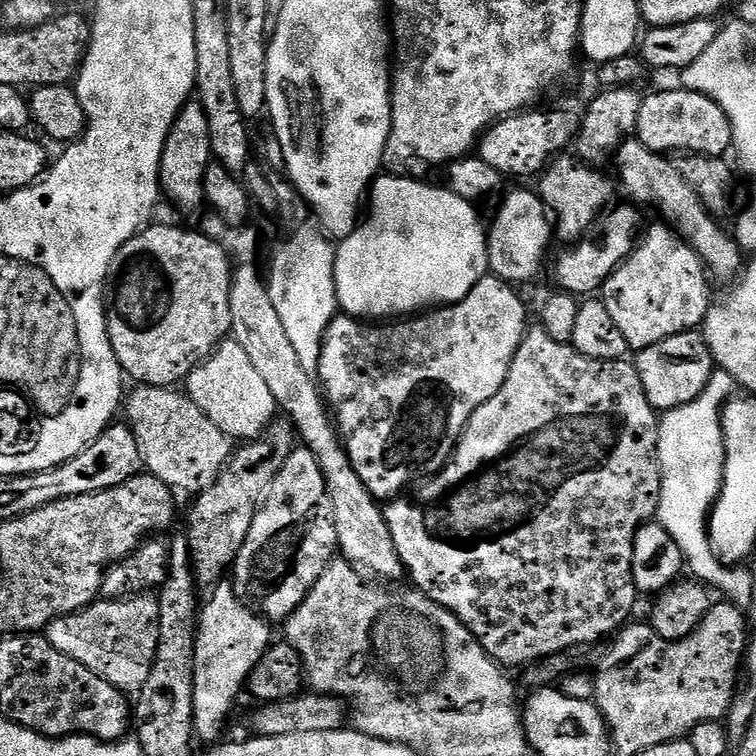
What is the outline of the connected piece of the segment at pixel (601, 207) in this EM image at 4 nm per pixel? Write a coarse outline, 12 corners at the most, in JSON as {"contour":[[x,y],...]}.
{"contour":[[575,155],[549,160],[538,195],[555,235],[579,241],[617,185]]}

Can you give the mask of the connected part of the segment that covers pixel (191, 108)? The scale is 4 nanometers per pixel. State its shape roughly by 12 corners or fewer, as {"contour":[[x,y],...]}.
{"contour":[[199,102],[176,115],[160,186],[184,208],[205,203],[213,159]]}

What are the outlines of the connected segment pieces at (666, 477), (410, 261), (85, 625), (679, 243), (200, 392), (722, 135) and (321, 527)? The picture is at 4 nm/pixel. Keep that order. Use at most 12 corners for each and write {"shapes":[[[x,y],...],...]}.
{"shapes":[[[713,371],[659,417],[660,505],[687,571],[743,593],[708,517],[724,477],[720,413],[737,388]],[[377,175],[336,249],[365,322],[453,304],[489,275],[473,201]],[[97,599],[48,623],[62,654],[135,694],[158,650],[158,599]],[[659,223],[602,289],[632,350],[699,329],[710,276]],[[225,338],[186,394],[233,441],[278,409],[254,362]],[[675,86],[644,96],[635,135],[651,152],[723,157],[730,118]],[[309,448],[283,457],[231,565],[236,597],[282,622],[337,555]]]}

